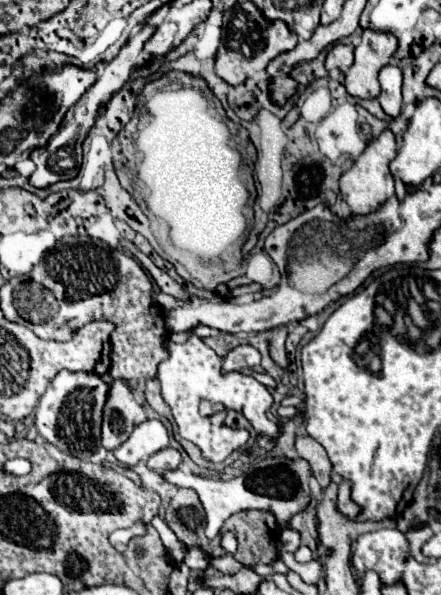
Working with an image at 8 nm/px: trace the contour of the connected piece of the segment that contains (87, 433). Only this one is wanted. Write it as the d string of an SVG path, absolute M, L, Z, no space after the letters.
M60 370L48 384L36 408L36 428L50 444L76 458L90 458L100 448L100 422L108 384L90 372Z

